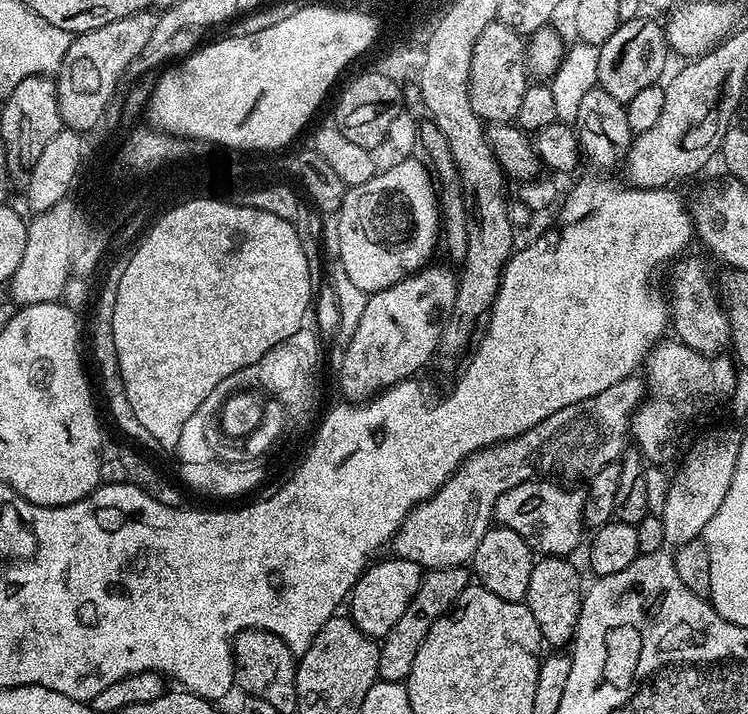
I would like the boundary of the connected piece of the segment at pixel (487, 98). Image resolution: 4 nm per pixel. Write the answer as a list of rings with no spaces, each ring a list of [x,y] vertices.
[[[499,22],[486,26],[486,30],[478,34],[478,42],[474,42],[474,54],[470,58],[470,106],[474,106],[474,114],[478,114],[481,120],[488,124],[507,124],[515,121],[529,83],[530,67],[526,59],[525,37]]]

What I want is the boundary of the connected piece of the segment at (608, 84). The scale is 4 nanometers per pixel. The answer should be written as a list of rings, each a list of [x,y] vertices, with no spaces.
[[[637,18],[619,24],[608,41],[599,47],[600,61],[597,70],[597,85],[606,90],[612,98],[627,106],[646,86],[661,83],[660,75],[668,64],[670,49],[668,34],[663,23],[656,20]]]

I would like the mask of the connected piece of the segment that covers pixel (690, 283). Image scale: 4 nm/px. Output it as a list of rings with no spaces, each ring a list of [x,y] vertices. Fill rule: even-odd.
[[[680,258],[675,261],[676,273],[672,276],[672,296],[670,292],[670,320],[675,335],[688,348],[695,349],[705,356],[718,356],[729,351],[732,344],[732,326],[728,321],[714,280],[696,260]]]

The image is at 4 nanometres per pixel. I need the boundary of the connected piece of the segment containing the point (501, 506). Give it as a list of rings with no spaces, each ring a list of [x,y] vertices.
[[[537,478],[506,490],[506,494],[502,494],[496,503],[495,523],[499,527],[514,530],[514,534],[522,534],[525,542],[541,557],[571,557],[571,552],[579,546],[586,529],[586,496],[583,491],[567,492],[563,487],[567,488],[563,483],[548,478]]]

